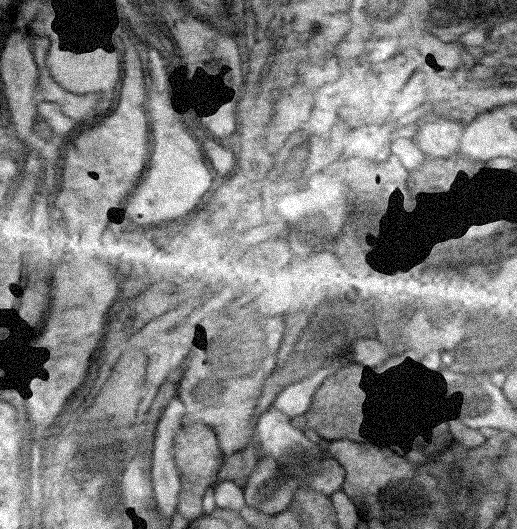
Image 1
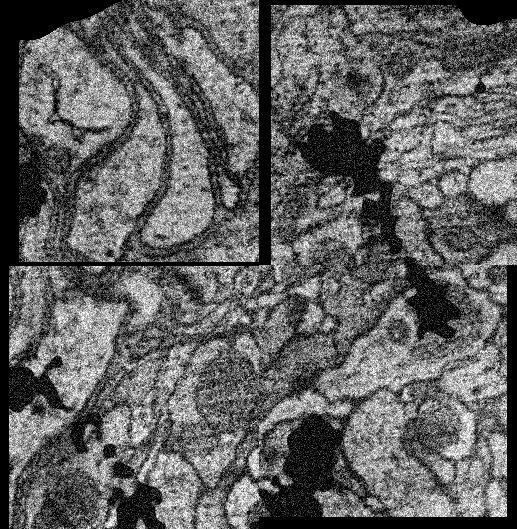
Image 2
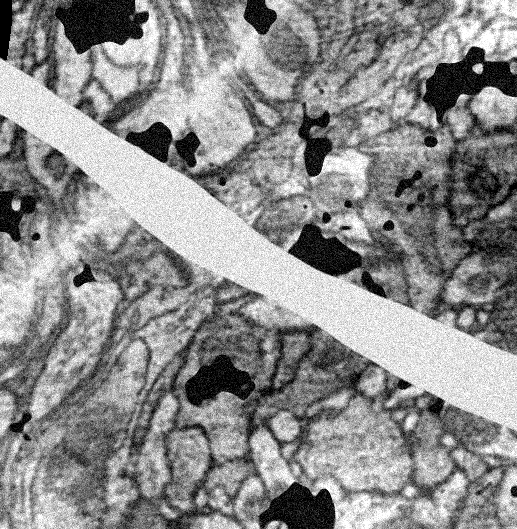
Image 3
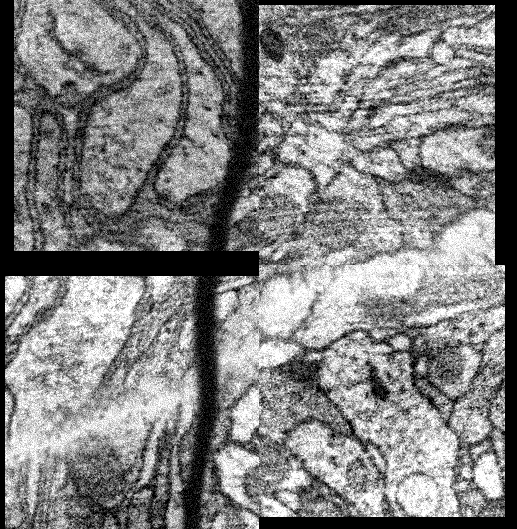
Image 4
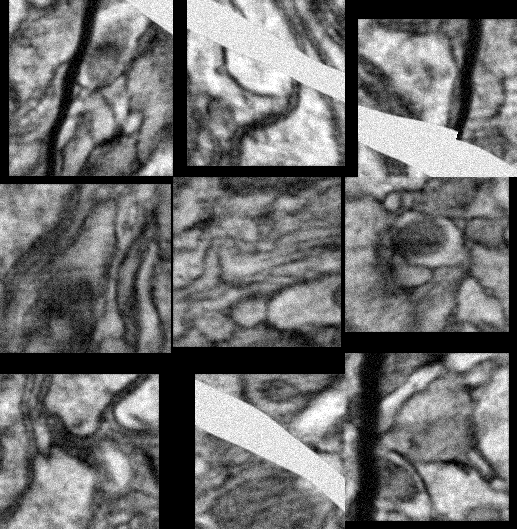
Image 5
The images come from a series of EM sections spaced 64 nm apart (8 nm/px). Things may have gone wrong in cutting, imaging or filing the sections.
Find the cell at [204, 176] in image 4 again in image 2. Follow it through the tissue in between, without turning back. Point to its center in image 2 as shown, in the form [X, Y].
[187, 209]

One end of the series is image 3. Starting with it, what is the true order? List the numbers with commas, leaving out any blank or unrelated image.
3, 1, 5, 2, 4

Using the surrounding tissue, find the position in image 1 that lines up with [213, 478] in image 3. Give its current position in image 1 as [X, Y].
[221, 476]

